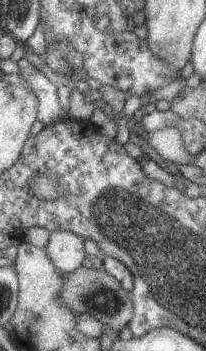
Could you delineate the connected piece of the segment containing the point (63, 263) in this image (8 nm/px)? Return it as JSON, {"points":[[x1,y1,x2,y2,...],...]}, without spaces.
{"points":[[70,231,51,232,51,239,45,248,51,259,63,273,69,273,81,266,86,253,83,238]]}

